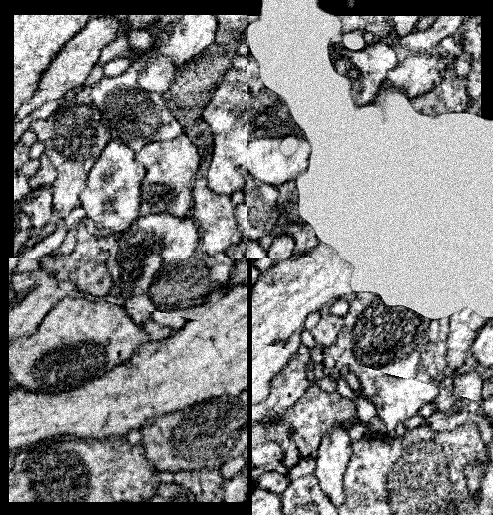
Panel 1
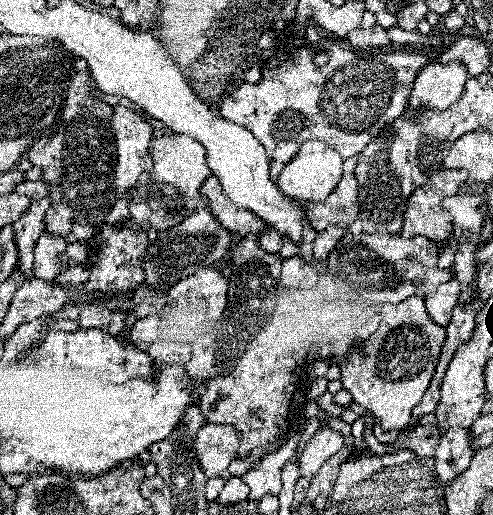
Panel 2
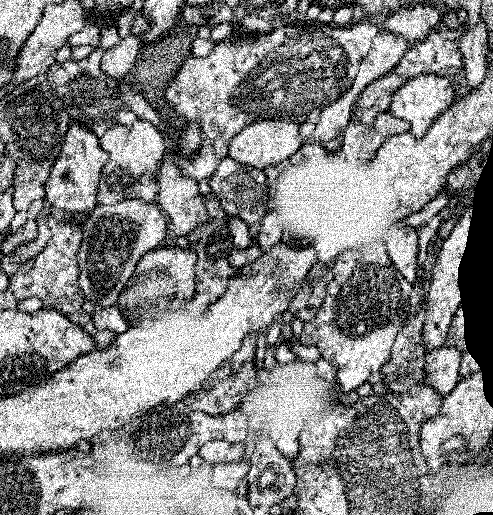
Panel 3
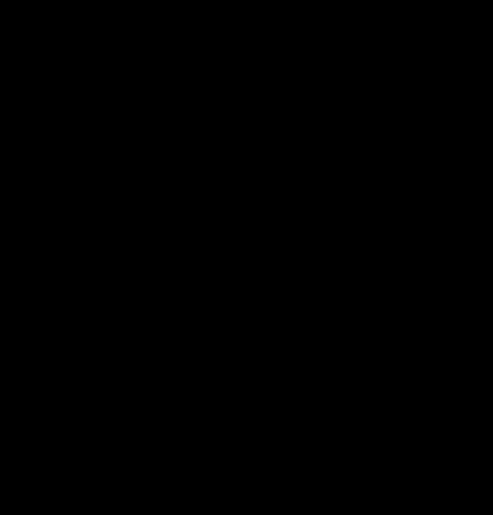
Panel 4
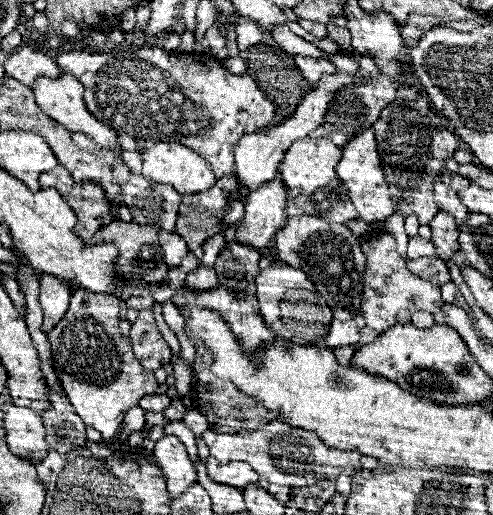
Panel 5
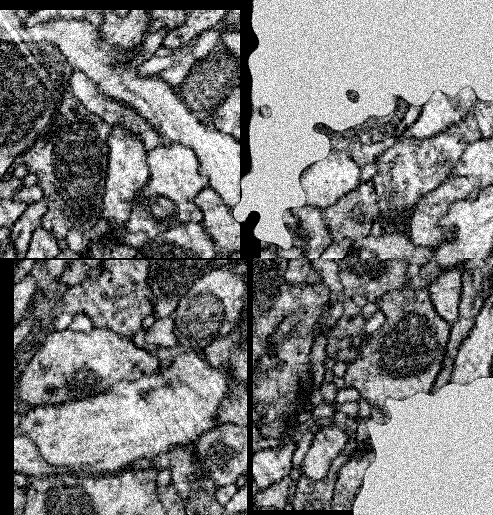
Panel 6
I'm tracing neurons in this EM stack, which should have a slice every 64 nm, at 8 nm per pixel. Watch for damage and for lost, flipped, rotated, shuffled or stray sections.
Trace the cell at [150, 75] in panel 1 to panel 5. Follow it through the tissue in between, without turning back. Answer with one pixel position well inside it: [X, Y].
[312, 69]

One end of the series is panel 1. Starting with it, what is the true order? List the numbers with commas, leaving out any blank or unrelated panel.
1, 3, 5, 6, 2

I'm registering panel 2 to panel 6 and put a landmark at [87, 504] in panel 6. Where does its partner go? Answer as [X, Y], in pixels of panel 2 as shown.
[74, 502]

